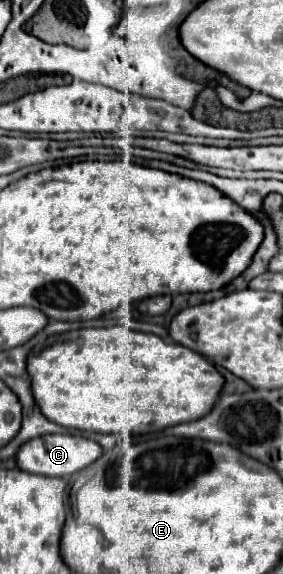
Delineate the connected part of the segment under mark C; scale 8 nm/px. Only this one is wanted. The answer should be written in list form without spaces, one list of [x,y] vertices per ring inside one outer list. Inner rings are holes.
[[[42,435],[42,437],[32,439],[30,443],[24,443],[24,447],[20,447],[20,451],[16,455],[16,461],[22,471],[68,479],[76,471],[92,465],[96,459],[100,459],[100,455],[102,455],[102,447],[96,441],[90,441],[86,437],[80,437],[80,435]]]

